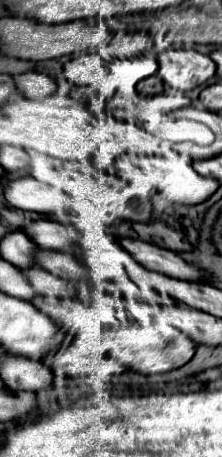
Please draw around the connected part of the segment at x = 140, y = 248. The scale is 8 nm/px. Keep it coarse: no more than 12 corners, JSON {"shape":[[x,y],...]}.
{"shape":[[118,239],[140,265],[168,277],[202,281],[202,271],[174,251]]}

